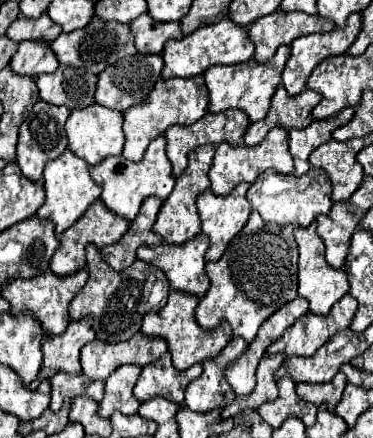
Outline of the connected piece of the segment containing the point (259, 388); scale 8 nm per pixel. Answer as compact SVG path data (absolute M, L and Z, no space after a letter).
M274 355L274 357L264 357L258 365L256 371L256 387L250 395L242 395L236 397L232 405L228 405L226 409L222 409L222 417L230 419L246 409L258 409L262 403L266 401L274 401L278 397L278 387L274 381L274 373L278 371L278 367L282 365L282 355Z

